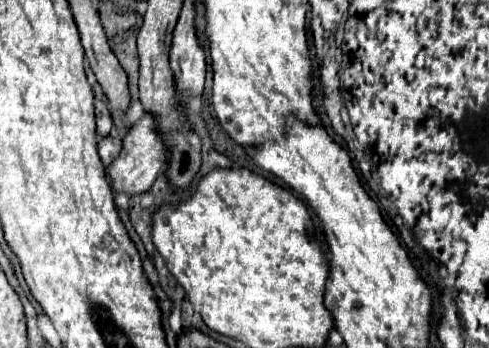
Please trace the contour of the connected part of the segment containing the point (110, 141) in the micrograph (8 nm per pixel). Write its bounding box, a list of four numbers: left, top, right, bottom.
[99,137,121,165]

